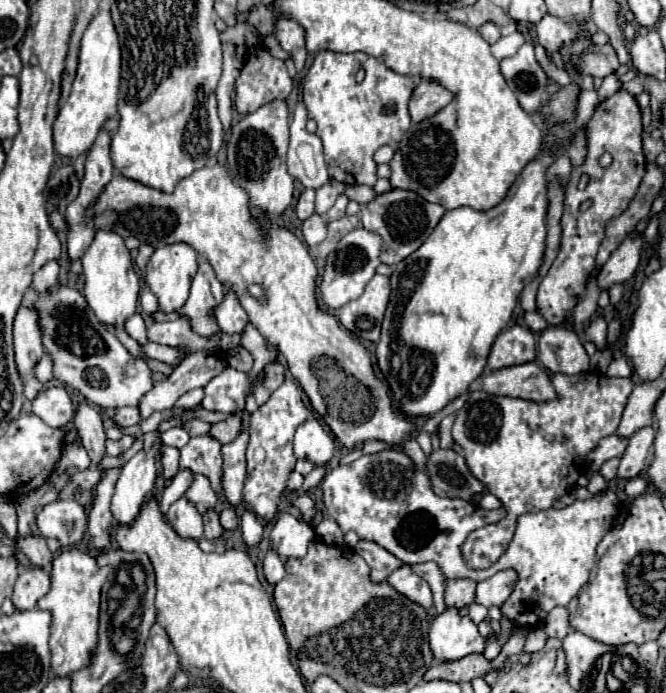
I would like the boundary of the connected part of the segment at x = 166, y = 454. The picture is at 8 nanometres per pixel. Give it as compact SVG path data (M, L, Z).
M172 446L162 448L162 466L164 466L162 476L164 478L172 478L178 472L178 458L180 458L178 448L172 448Z

